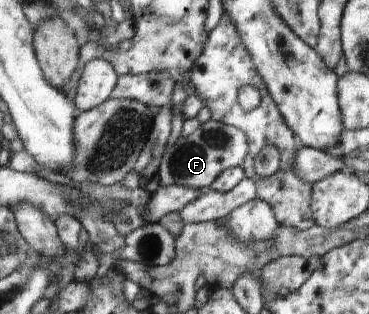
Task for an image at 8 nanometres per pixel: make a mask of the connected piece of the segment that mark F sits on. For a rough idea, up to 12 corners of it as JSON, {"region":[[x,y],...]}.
{"region":[[210,119],[165,149],[161,187],[200,190],[248,152],[245,133]]}

